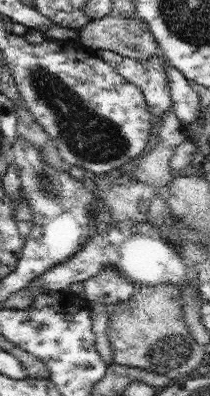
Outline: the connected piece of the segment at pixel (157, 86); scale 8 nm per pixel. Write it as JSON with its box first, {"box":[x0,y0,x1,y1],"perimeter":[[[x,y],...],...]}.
{"box":[97,49,172,117],"perimeter":[[[98,49],[97,55],[125,77],[125,80],[135,84],[144,94],[149,113],[165,117],[165,113],[172,106],[169,89],[169,78],[166,75],[166,57],[161,53],[154,54],[149,60],[140,62],[134,58],[121,56],[112,50]]]}

